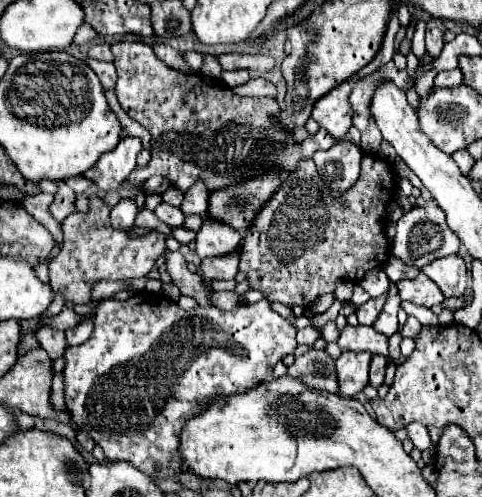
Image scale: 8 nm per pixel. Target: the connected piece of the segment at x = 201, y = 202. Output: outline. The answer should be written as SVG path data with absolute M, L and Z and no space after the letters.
M194 184L194 188L190 188L184 194L180 210L184 212L184 216L188 216L188 214L198 214L198 216L206 214L206 210L208 210L208 192L206 192L206 186Z

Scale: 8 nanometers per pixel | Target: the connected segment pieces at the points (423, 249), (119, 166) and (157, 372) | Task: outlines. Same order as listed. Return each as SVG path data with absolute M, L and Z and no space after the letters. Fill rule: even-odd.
M434 200L426 202L424 206L412 208L408 214L404 214L396 222L396 238L394 238L394 246L392 246L392 256L402 260L408 266L422 268L436 258L456 254L458 248L460 248L460 238L448 228L444 212L440 210L440 206Z
M122 138L118 142L118 148L106 152L102 160L90 172L84 172L82 176L92 180L100 190L118 190L118 186L126 180L126 176L136 168L136 156L142 150L140 138Z
M138 292L132 294L128 300L120 302L120 300L104 300L98 310L96 310L96 318L94 318L94 330L92 336L80 344L80 346L70 346L66 348L64 360L64 394L66 394L66 406L68 412L74 420L74 424L78 426L78 430L84 430L106 454L106 458L110 462L120 462L126 460L130 464L134 464L136 468L142 468L142 472L146 472L150 478L176 478L178 474L182 474L186 470L186 466L182 464L182 456L180 456L180 432L186 424L186 420L202 414L210 400L216 398L224 398L224 396L234 396L234 394L242 394L248 392L256 386L260 386L262 382L266 382L268 378L272 378L272 370L274 366L288 354L292 354L296 350L296 328L282 318L278 312L274 312L270 308L270 302L266 298L262 298L256 304L238 304L236 310L232 312L224 312L218 308L194 308L194 310L182 310L176 302L170 302L168 298L164 298L162 294L154 294L154 292Z

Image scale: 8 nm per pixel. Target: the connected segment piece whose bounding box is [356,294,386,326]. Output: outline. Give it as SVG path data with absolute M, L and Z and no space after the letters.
M386 294L380 296L380 298L370 298L366 304L358 306L356 310L356 316L358 316L358 322L364 324L364 326L372 326L374 320L378 318L378 314L382 312L382 306L386 302Z

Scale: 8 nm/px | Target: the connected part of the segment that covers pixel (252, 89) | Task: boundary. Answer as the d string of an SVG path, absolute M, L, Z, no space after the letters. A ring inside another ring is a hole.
M252 78L250 82L232 88L234 94L242 94L242 96L270 96L276 98L276 86L264 78Z

